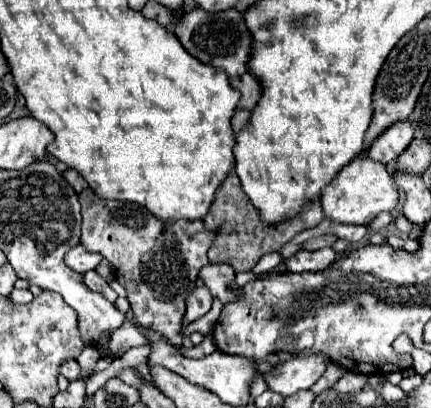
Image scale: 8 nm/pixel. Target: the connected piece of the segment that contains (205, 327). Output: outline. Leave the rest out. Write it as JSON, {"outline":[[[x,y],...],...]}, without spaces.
{"outline":[[[214,298],[212,307],[208,313],[183,328],[183,337],[190,337],[193,332],[201,332],[205,335],[211,334],[222,308],[223,304],[220,300],[218,298]]]}

